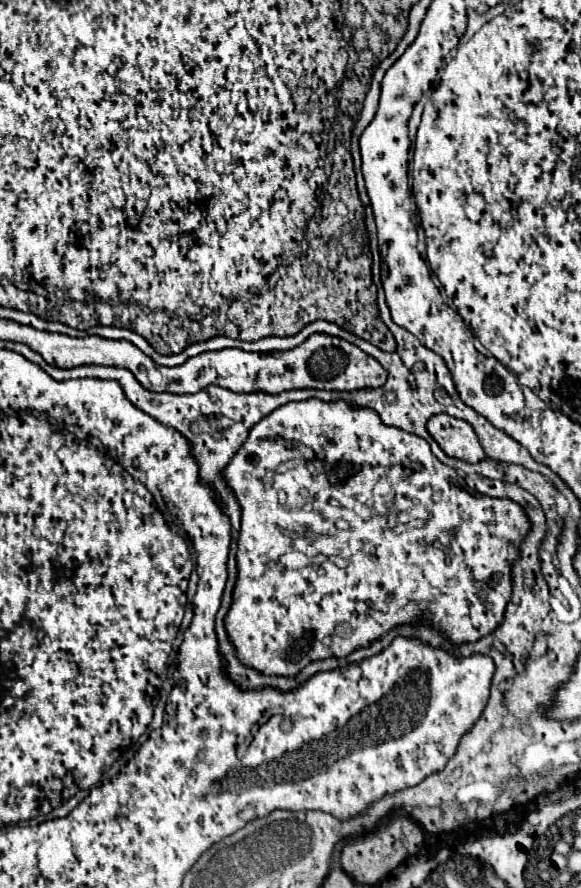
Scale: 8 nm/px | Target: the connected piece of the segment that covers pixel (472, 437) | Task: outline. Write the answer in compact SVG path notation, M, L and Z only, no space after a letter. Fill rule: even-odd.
M446 413L434 415L428 421L428 433L450 457L462 459L466 463L480 463L486 457L472 425L464 419L450 417Z

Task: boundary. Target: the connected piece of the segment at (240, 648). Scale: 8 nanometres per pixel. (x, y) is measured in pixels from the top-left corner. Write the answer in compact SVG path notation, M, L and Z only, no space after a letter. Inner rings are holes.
M308 399L286 403L252 427L248 439L224 467L222 477L232 489L242 511L242 527L236 553L238 577L232 591L232 605L224 617L226 633L242 665L256 669L262 675L296 677L308 663L328 659L332 655L344 659L352 651L372 645L398 625L416 625L428 621L452 645L474 643L502 625L506 603L512 597L512 567L520 557L520 545L524 537L532 529L530 517L512 499L470 495L464 491L456 481L456 478L460 478L456 470L440 463L432 455L426 439L400 431L398 427L384 425L376 411L370 407L354 407L344 399ZM302 445L314 451L317 481L326 480L324 482L327 484L323 487L334 491L324 493L330 497L324 499L326 505L318 505L322 511L316 511L320 514L317 515L317 523L314 519L314 525L312 521L306 523L302 519L304 511L300 513L296 505L296 511L288 511L288 507L278 503L278 479L274 479L272 487L266 487L264 483L266 473L276 469L280 463L302 459ZM406 461L418 461L424 471L408 469ZM337 463L351 463L356 469L348 479L334 485L329 482L324 470ZM382 507L392 511L388 515L388 525L382 523L386 521L386 513L382 513L386 509ZM286 551L348 557L350 565L332 567L332 563L326 560L321 567L313 565L302 569L287 569L278 563L278 557ZM482 589L488 589L486 599L482 599L478 593ZM324 637L332 639L328 647L324 645Z

